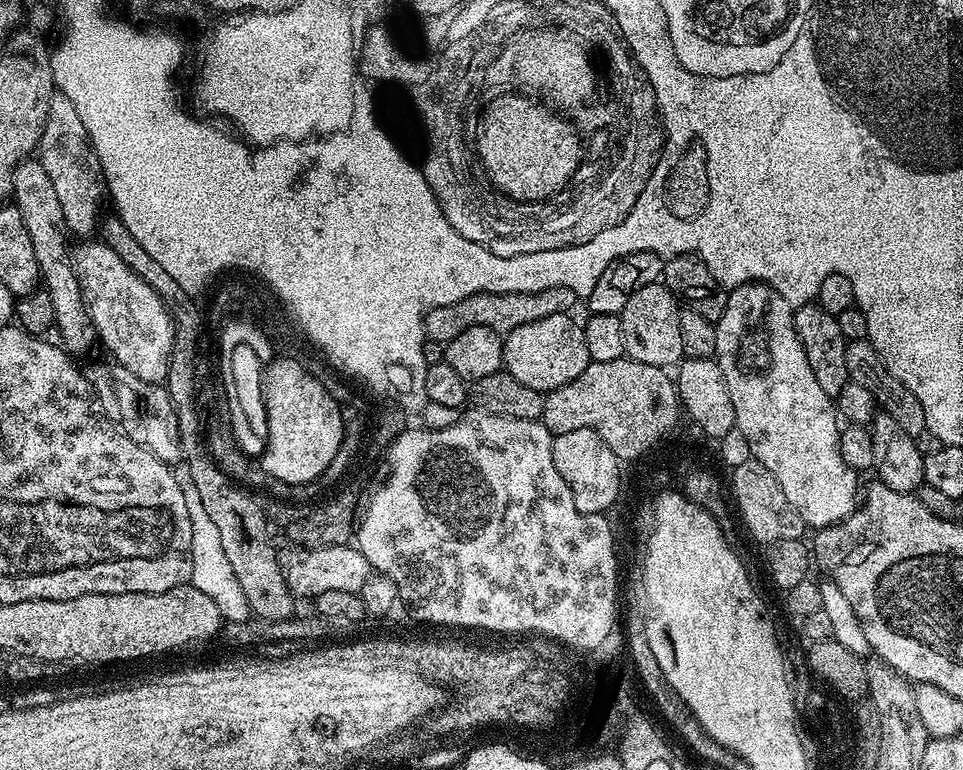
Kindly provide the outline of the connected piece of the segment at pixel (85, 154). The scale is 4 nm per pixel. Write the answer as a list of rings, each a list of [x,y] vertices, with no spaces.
[[[56,94],[50,102],[50,114],[46,118],[46,126],[42,130],[42,138],[38,145],[38,159],[42,170],[50,174],[50,182],[54,182],[54,191],[58,193],[58,202],[62,202],[62,214],[68,223],[69,233],[80,235],[80,238],[97,231],[102,219],[100,203],[106,200],[106,185],[100,170],[100,164],[96,160],[96,154],[92,151],[92,143],[86,134],[86,126],[82,126],[82,118],[78,118],[78,110],[74,110],[74,102],[70,98]]]

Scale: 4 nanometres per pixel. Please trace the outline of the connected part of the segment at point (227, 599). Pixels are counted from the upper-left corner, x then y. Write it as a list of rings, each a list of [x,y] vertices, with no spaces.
[[[181,467],[176,472],[176,481],[182,486],[182,495],[186,498],[186,510],[190,510],[190,526],[194,530],[191,585],[202,590],[202,593],[218,606],[225,621],[233,623],[248,620],[250,611],[246,602],[246,594],[242,586],[238,586],[238,578],[234,578],[234,569],[226,559],[226,550],[222,550],[218,530],[214,522],[210,522],[205,508],[202,507],[202,498],[198,498],[198,486],[194,486],[188,467]]]

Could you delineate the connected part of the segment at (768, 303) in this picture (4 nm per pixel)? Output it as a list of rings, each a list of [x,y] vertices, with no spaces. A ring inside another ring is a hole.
[[[753,282],[731,289],[722,318],[715,321],[717,346],[714,359],[730,389],[736,415],[735,427],[742,430],[742,434],[746,434],[750,441],[752,459],[762,462],[762,466],[766,466],[766,470],[778,478],[778,486],[782,486],[786,498],[790,498],[790,506],[798,510],[805,525],[809,529],[819,530],[840,524],[856,511],[862,484],[860,488],[856,481],[859,480],[857,473],[848,468],[842,458],[842,424],[833,397],[828,396],[822,386],[818,386],[814,370],[810,370],[810,362],[806,362],[806,350],[792,321],[793,311],[793,305],[788,304],[786,298],[782,298],[782,294],[778,294],[768,284]]]

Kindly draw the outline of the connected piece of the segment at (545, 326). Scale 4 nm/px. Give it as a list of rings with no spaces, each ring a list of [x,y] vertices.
[[[559,312],[550,314],[550,318],[538,318],[538,322],[526,322],[503,337],[503,371],[510,373],[522,386],[538,390],[545,394],[574,382],[582,370],[592,363],[590,350],[586,350],[586,334],[579,323],[572,321],[571,315]]]

